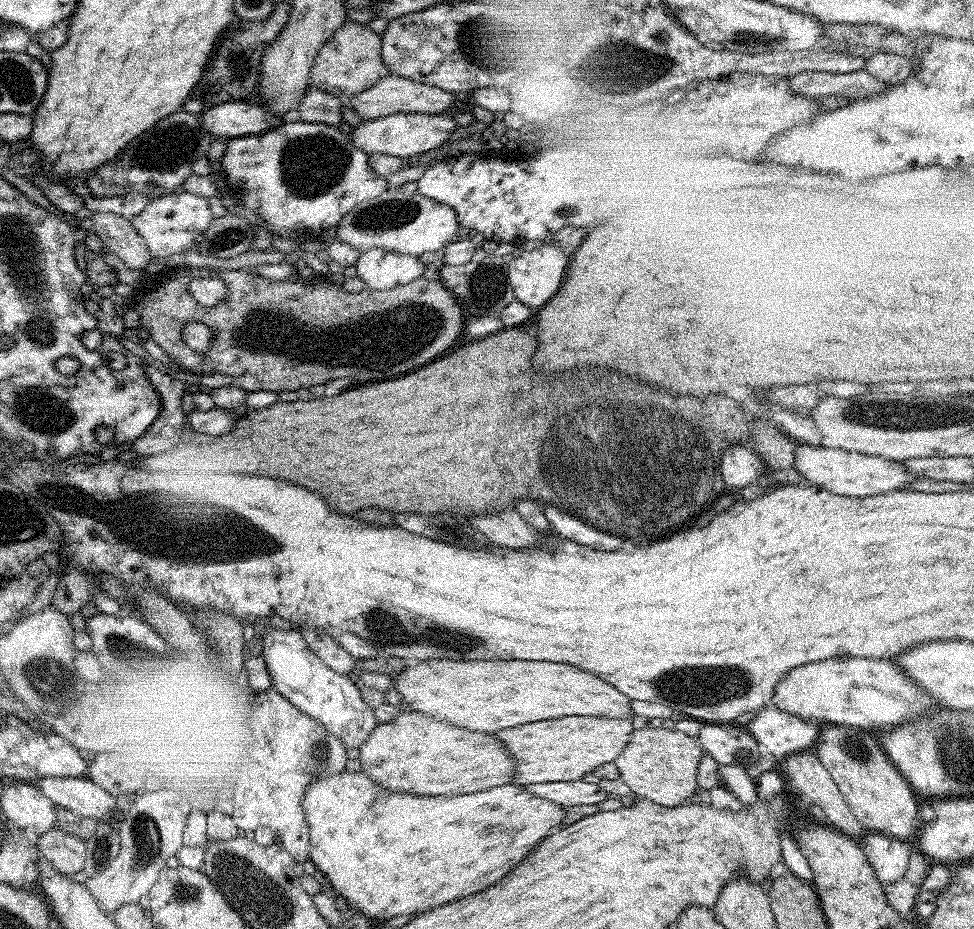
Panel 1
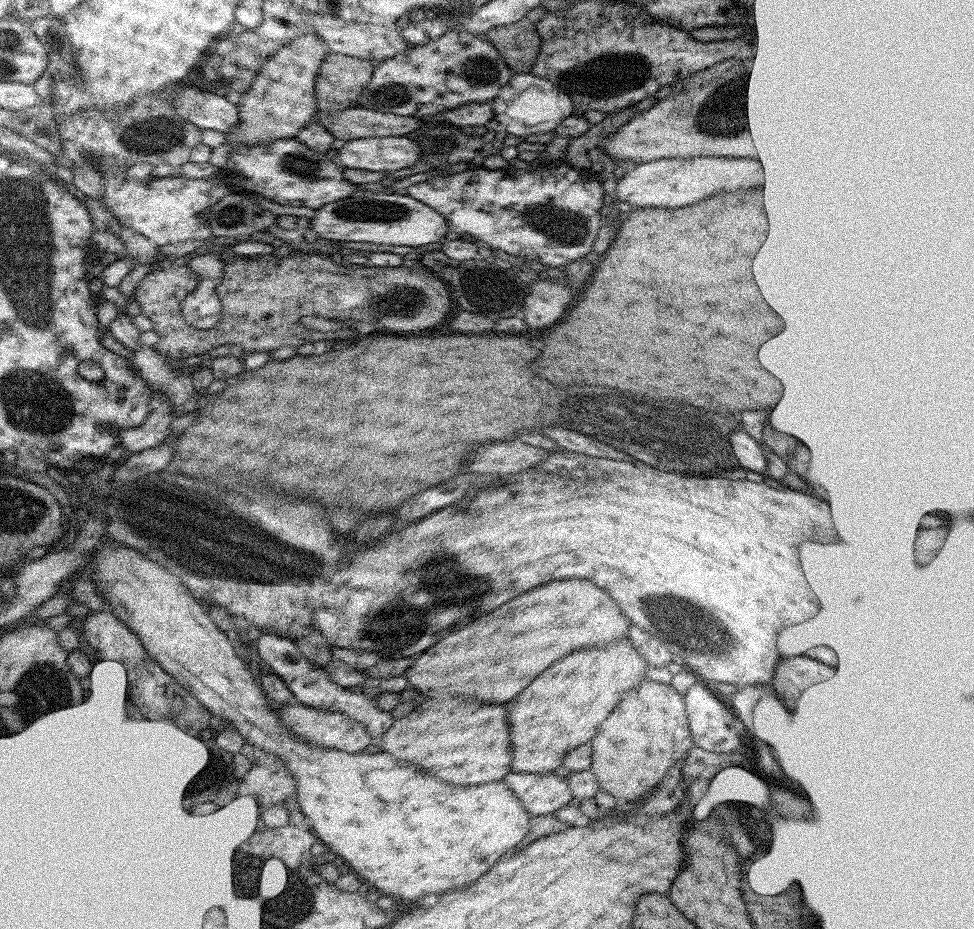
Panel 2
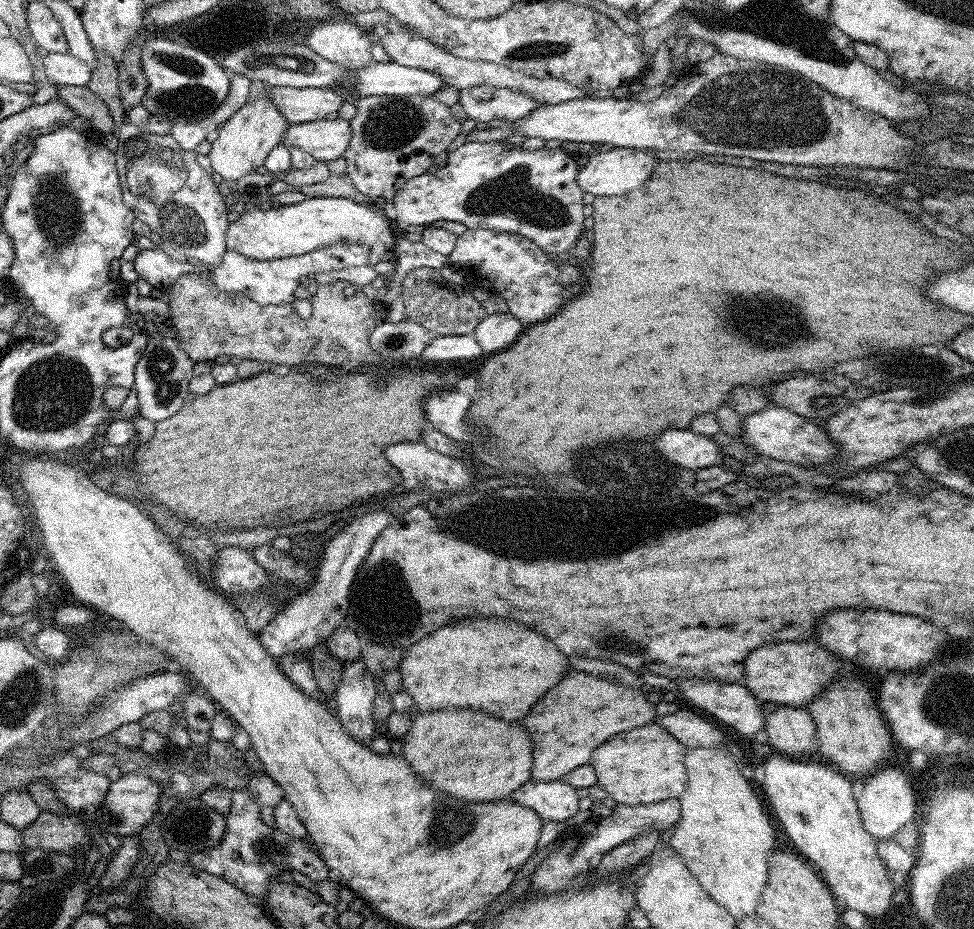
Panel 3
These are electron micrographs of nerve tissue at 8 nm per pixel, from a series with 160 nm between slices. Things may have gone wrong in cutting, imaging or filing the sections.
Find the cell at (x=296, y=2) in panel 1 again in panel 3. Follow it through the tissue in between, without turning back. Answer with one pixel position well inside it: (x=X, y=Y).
(x=243, y=145)

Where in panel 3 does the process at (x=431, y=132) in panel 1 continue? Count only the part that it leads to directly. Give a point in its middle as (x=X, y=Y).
(x=324, y=140)

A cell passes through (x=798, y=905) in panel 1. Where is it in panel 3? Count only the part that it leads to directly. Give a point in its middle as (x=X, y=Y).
(x=801, y=905)

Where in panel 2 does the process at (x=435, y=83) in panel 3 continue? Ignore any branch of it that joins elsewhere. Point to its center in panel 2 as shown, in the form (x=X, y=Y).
(x=479, y=115)

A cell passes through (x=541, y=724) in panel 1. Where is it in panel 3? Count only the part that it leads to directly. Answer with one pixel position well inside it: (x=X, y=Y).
(x=580, y=714)

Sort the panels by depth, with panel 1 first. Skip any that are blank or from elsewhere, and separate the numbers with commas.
1, 2, 3

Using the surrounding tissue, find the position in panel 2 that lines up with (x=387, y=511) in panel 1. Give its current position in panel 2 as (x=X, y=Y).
(x=406, y=495)

